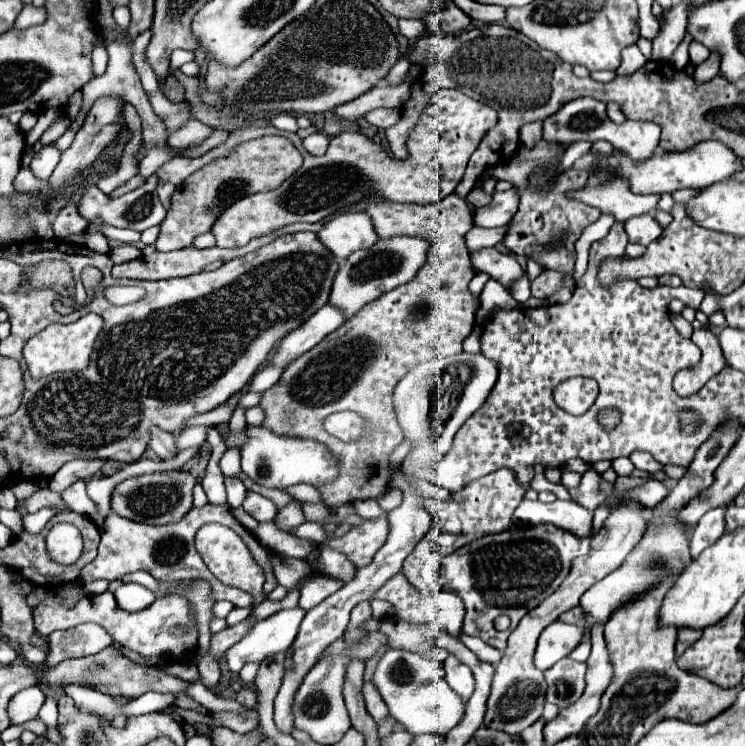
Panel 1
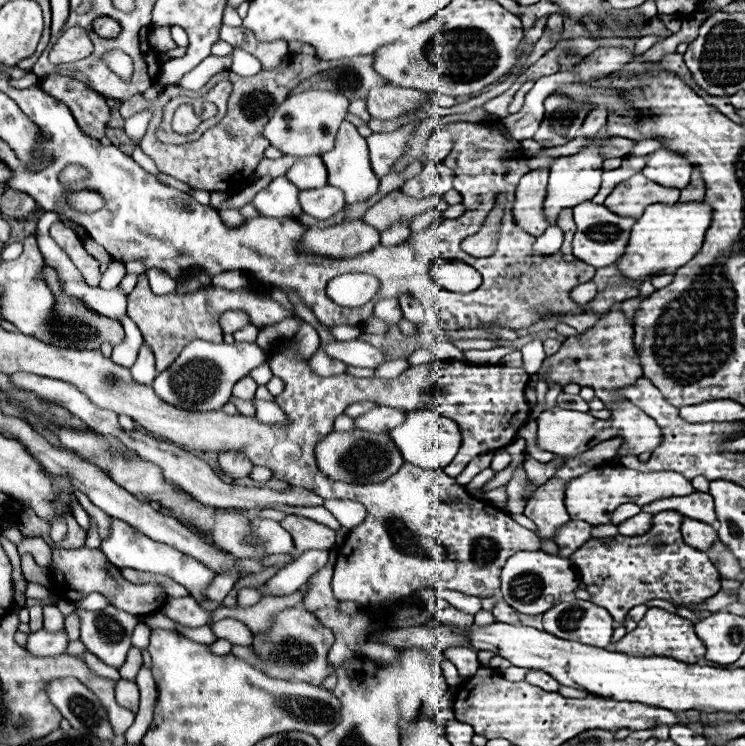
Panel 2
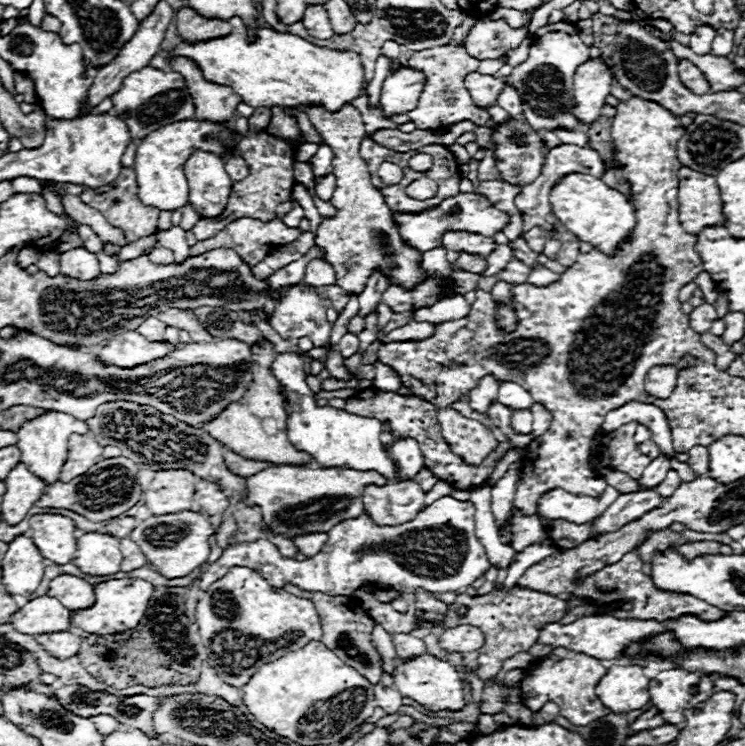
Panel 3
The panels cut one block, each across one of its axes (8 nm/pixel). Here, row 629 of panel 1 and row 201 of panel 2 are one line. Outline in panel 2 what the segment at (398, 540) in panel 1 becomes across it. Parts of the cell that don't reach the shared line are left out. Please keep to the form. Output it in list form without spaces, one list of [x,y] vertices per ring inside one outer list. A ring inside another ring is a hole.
[[[332,186],[302,190],[298,198],[300,198],[304,214],[310,214],[318,220],[328,220],[346,206],[344,194],[338,188],[332,188]]]

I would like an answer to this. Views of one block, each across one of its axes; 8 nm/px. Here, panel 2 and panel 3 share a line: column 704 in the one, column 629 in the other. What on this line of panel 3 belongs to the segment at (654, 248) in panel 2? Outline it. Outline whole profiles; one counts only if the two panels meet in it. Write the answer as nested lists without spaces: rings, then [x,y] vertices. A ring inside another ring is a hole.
[[[574,172],[562,176],[550,190],[550,204],[552,214],[566,230],[570,230],[582,242],[588,242],[608,254],[614,252],[614,248],[634,230],[636,224],[634,208],[630,206],[626,196],[618,190],[608,188],[600,178],[594,178],[590,174]]]

